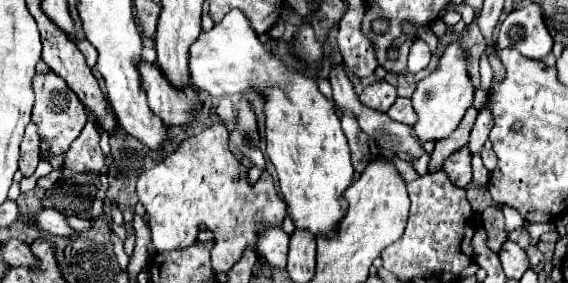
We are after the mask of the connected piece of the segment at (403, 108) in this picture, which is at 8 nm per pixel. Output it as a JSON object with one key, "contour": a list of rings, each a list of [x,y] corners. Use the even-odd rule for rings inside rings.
{"contour":[[[397,98],[395,104],[387,110],[387,114],[397,120],[397,122],[403,122],[407,126],[413,126],[417,122],[417,114],[415,110],[411,108],[411,100],[409,98]]]}

